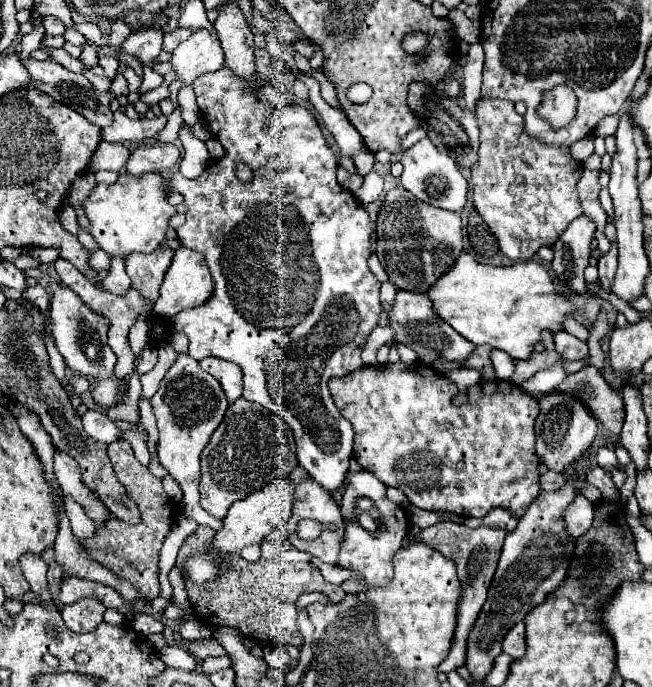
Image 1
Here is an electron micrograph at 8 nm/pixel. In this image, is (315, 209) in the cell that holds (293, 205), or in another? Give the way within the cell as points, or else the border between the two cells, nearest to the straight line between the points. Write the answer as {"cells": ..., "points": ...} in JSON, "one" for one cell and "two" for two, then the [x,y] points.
{"cells":"one","points":[[304,204]]}

